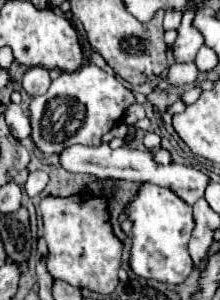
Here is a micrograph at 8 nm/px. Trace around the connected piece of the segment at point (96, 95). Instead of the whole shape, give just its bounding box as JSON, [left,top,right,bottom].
[29,64,135,154]

